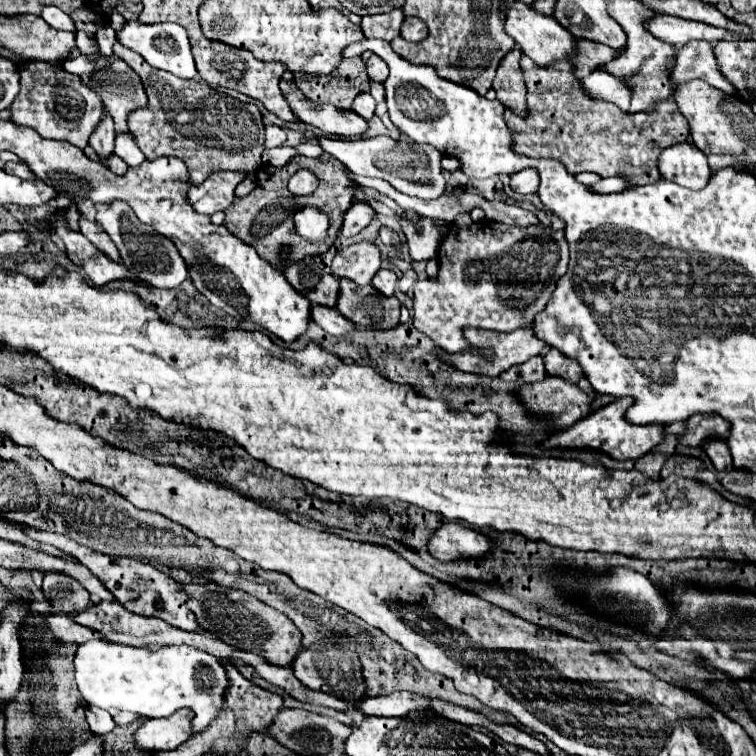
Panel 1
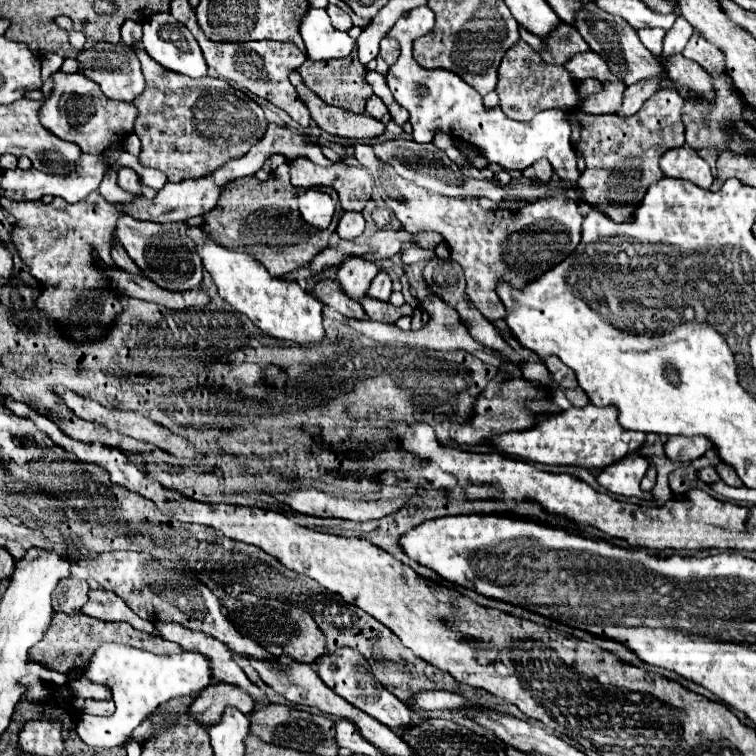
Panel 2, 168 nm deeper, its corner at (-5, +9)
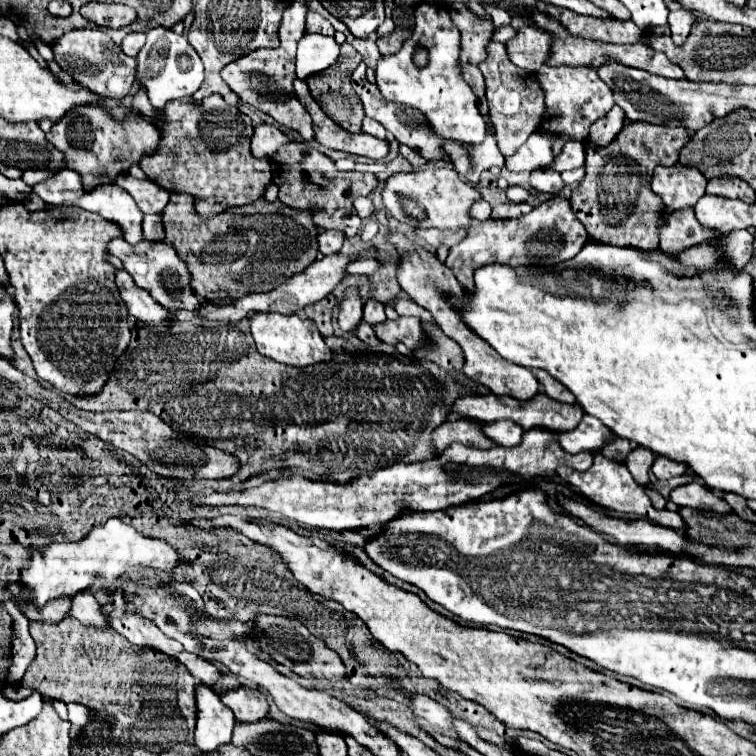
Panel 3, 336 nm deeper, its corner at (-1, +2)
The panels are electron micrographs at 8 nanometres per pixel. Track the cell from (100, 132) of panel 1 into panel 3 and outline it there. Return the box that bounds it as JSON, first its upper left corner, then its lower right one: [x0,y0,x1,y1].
[108,238,200,311]

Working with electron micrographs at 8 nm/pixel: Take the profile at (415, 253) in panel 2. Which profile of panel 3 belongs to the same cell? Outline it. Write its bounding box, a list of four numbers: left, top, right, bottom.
[347,259,383,275]

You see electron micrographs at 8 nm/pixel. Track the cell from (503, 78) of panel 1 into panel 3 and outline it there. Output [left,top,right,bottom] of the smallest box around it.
[480,43,544,157]

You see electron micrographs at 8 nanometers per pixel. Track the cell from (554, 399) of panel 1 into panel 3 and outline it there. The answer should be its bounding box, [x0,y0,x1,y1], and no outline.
[432,417,494,451]

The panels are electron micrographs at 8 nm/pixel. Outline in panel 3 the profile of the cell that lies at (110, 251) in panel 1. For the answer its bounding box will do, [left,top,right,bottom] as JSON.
[116,269,172,325]

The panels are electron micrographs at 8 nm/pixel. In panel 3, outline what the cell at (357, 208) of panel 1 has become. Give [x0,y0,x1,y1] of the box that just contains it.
[318,231,344,255]

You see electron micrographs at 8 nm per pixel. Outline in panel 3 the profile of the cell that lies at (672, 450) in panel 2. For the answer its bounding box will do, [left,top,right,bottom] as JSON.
[652,457,688,479]

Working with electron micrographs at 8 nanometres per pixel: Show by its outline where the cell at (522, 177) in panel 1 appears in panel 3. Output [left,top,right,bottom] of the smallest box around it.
[530,169,564,195]

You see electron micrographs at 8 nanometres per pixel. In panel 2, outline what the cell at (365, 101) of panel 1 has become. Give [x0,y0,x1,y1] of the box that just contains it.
[366,96,388,120]

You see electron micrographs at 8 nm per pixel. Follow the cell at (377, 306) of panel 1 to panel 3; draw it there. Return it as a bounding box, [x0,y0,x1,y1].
[374,317,424,349]

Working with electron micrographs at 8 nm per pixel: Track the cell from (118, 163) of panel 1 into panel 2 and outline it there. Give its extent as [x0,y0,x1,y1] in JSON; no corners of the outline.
[118,168,142,198]

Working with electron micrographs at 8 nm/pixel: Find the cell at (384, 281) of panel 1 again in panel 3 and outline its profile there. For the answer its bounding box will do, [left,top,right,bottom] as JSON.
[364,299,386,325]

